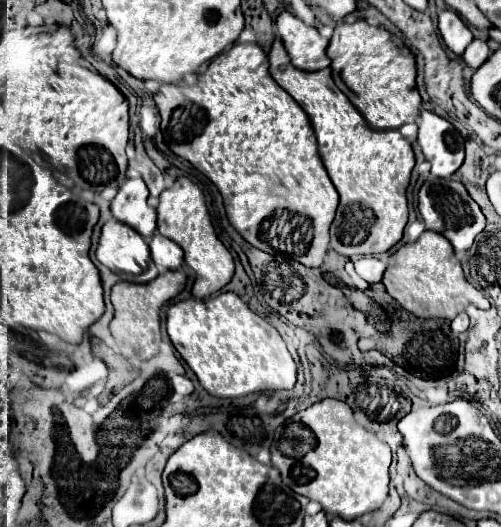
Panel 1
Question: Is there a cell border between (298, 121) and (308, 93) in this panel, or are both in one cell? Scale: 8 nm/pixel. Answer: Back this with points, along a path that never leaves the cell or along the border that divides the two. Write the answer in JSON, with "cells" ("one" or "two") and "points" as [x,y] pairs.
{"cells":"two","points":[[268,52],[271,77],[299,103],[303,111],[309,116],[311,127],[317,138],[319,155],[331,178],[331,183],[333,183],[337,191]]}

